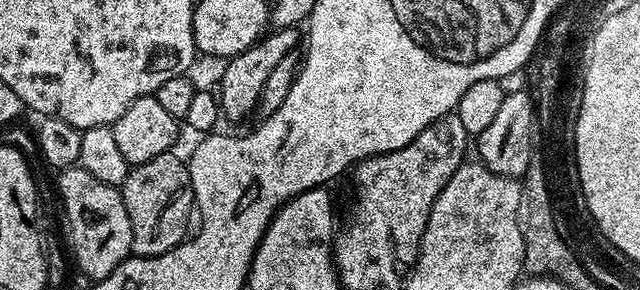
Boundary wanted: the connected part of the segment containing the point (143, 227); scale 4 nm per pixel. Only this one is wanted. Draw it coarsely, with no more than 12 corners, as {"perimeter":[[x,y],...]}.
{"perimeter":[[170,150],[132,165],[120,186],[134,257],[186,239],[195,201]]}

